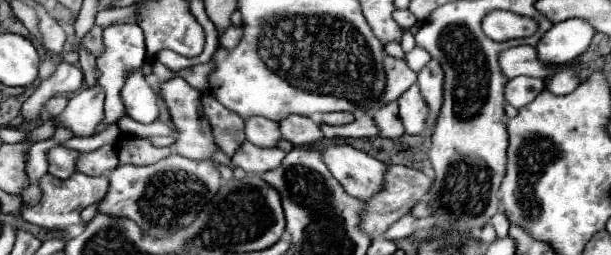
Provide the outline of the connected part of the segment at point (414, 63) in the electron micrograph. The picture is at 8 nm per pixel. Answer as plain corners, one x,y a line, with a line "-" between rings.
415,46
415,48
405,56
405,60
407,60
407,66
409,66
413,72
419,72
419,70
431,60
431,56
429,56
429,52
427,52
425,48

